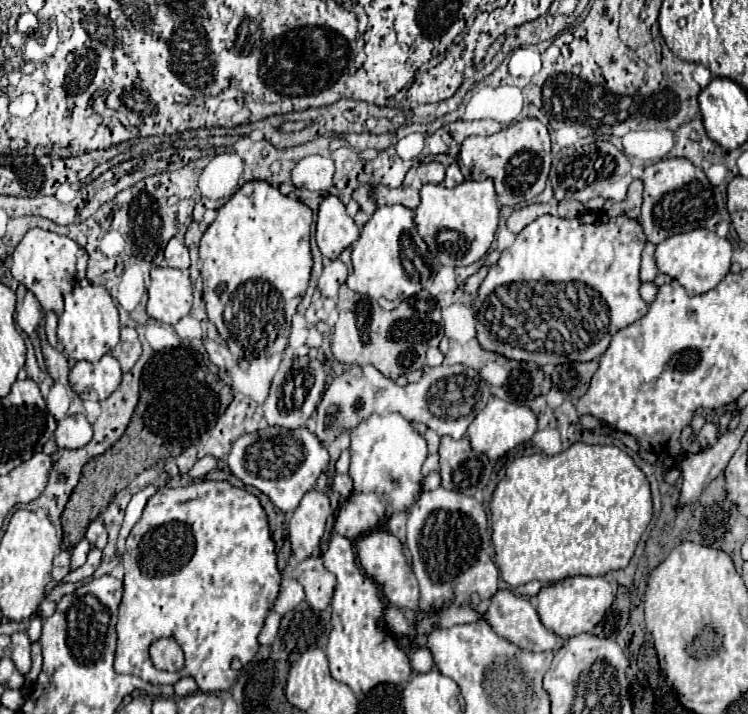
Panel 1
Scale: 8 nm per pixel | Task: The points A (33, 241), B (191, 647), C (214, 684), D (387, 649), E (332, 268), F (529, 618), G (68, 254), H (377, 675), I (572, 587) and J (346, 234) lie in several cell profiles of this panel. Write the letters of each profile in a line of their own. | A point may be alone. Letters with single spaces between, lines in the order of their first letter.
A G
B C
D H
E
F
I
J

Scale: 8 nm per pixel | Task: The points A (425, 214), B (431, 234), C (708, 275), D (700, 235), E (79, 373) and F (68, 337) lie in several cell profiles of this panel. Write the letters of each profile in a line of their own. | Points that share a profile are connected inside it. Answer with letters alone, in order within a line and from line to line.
A B
C D
E
F

